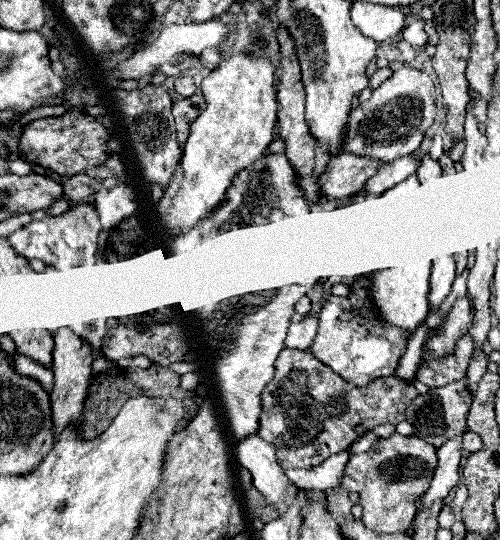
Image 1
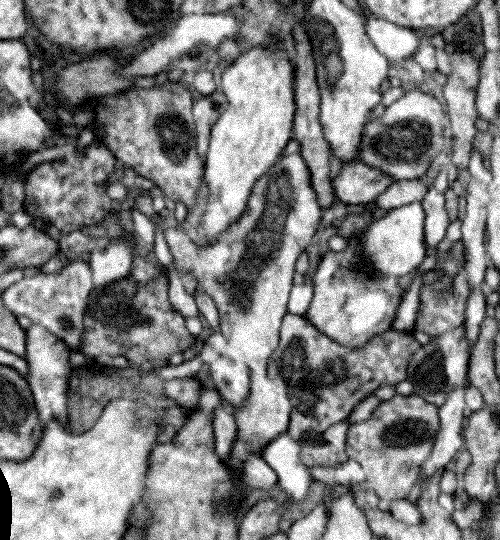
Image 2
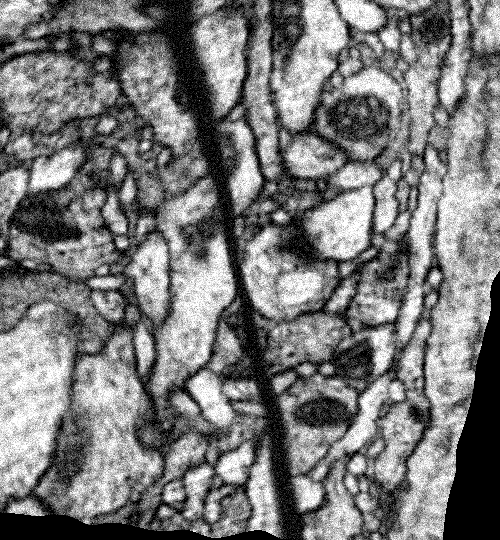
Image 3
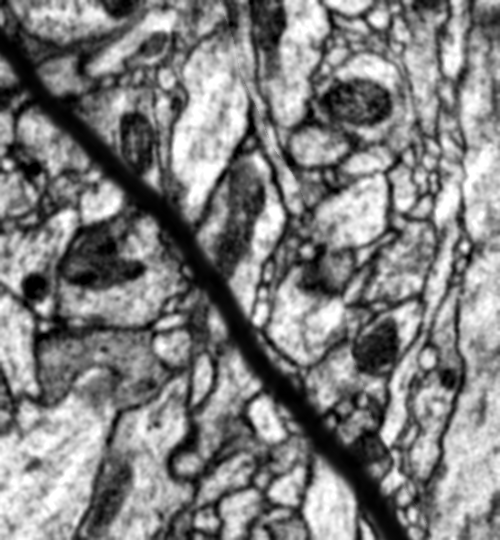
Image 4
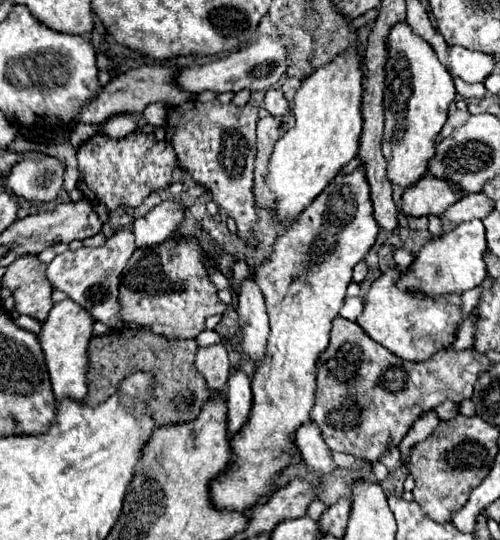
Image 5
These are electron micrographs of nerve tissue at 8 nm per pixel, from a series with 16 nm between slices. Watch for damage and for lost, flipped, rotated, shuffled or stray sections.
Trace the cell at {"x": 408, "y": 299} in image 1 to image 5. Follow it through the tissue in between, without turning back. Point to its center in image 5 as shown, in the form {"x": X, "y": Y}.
{"x": 456, "y": 262}

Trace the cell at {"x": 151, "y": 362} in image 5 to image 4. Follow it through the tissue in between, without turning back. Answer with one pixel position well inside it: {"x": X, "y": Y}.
{"x": 61, "y": 356}

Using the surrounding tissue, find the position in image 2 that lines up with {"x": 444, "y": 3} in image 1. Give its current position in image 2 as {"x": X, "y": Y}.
{"x": 454, "y": 32}

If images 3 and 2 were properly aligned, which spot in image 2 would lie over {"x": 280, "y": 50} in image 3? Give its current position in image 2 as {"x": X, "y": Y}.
{"x": 325, "y": 87}

